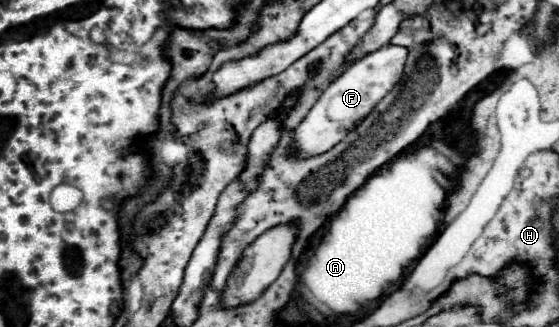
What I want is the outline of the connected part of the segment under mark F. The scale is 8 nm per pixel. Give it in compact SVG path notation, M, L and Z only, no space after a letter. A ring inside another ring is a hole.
M387 44L385 48L379 48L377 52L353 62L345 74L323 92L307 118L299 124L293 136L293 152L299 156L315 156L339 144L353 128L357 128L357 124L361 124L361 120L379 104L379 100L395 88L397 80L401 80L401 72L405 72L407 54L407 48Z

